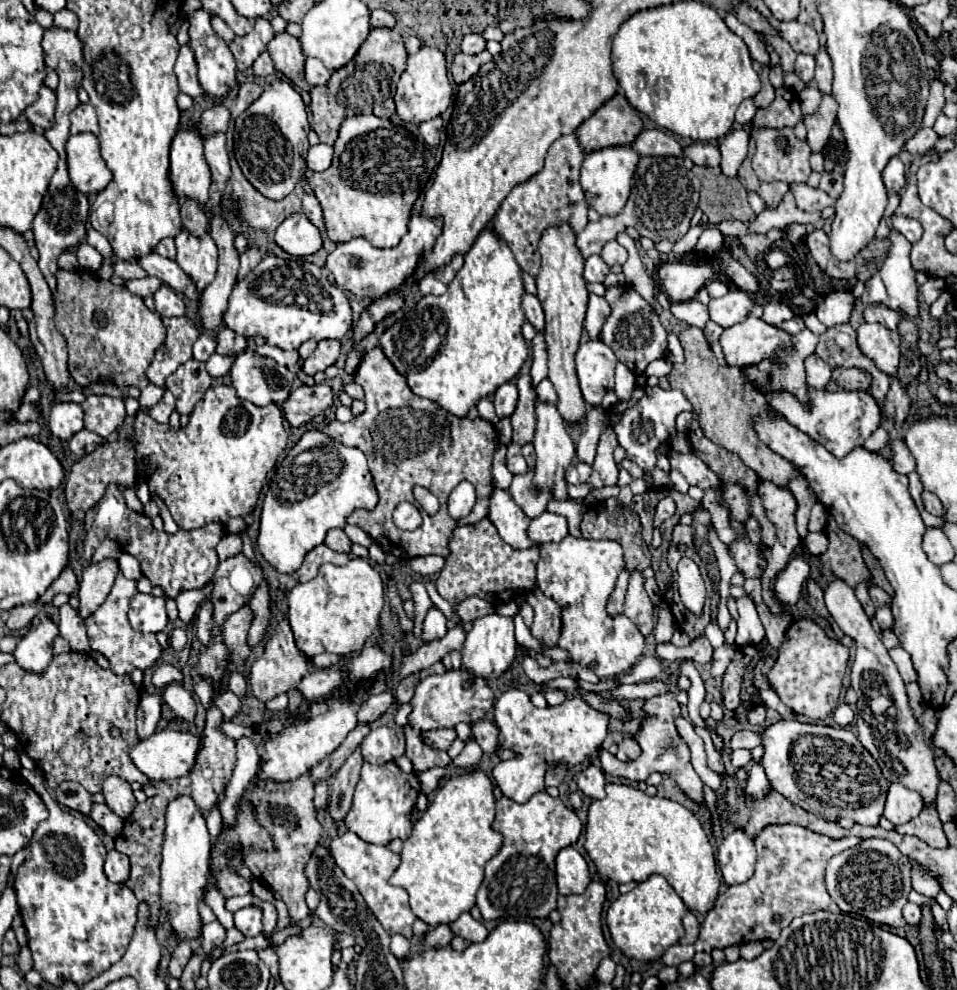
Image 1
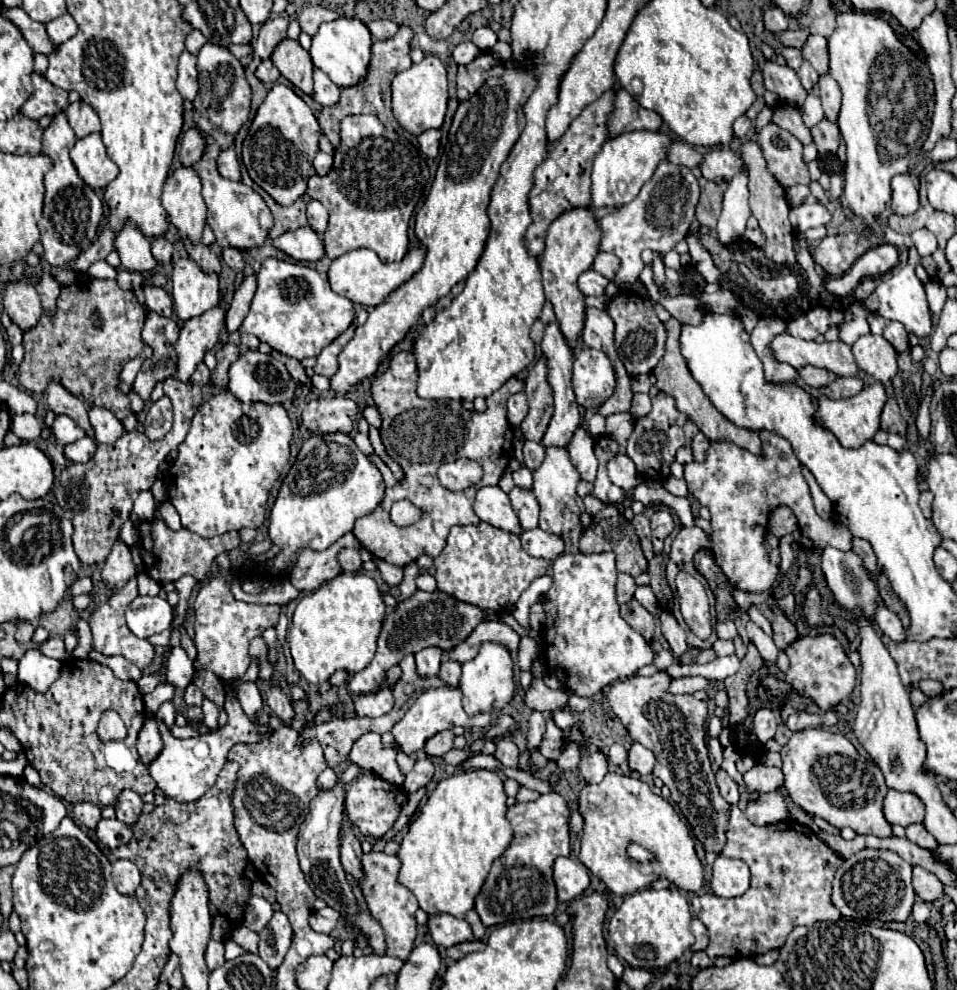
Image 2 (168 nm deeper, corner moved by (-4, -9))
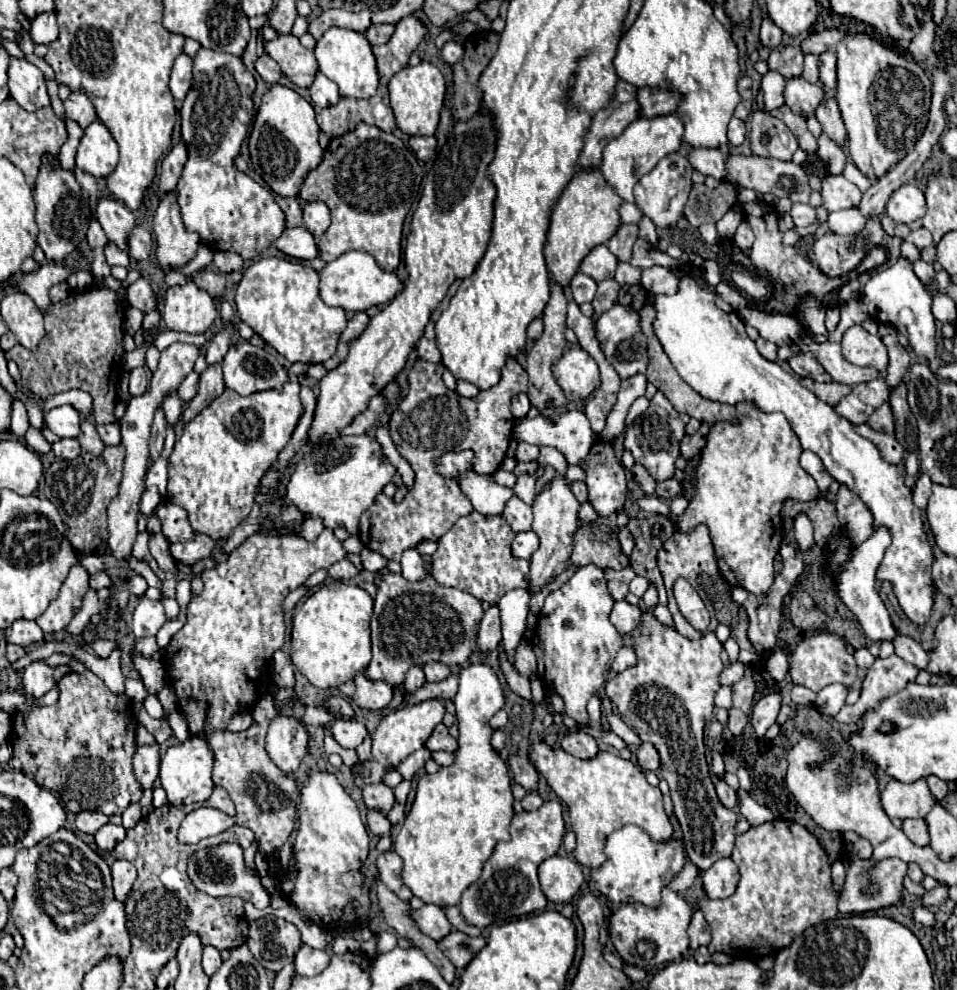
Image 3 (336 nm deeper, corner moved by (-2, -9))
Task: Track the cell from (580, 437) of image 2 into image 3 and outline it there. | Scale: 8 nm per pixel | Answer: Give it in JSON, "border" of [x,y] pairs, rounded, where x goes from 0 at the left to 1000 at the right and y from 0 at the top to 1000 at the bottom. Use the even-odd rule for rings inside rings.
{"border":[[[592,415],[584,421],[580,421],[580,419],[578,421],[567,421],[567,419],[546,421],[538,427],[538,445],[549,445],[549,447],[555,447],[561,452],[567,452],[567,449],[580,452],[590,460],[595,470],[605,470],[613,462],[622,443],[624,443],[624,439],[618,435],[609,415]]]}

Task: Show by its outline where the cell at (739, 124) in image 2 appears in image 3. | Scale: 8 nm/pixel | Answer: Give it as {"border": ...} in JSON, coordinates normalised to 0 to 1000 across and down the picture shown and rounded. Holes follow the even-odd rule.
{"border":[[[766,118],[766,120],[762,122],[762,132],[760,132],[760,136],[762,136],[762,144],[764,144],[764,146],[774,146],[774,144],[778,142],[778,124],[776,124],[774,120]]]}

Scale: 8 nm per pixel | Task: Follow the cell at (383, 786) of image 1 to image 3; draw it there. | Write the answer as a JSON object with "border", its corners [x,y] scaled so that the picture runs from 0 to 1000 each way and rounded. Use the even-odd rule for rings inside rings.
{"border":[[[383,817],[383,835],[390,843],[406,843],[409,839],[409,831],[402,823],[398,823],[396,819],[390,819],[390,817]]]}

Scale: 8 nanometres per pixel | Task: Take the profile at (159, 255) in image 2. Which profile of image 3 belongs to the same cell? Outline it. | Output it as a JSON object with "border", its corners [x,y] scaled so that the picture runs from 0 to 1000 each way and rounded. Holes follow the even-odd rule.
{"border":[[[141,227],[137,231],[137,237],[133,239],[133,247],[135,247],[135,258],[143,264],[149,264],[158,258],[160,254],[160,241],[158,235],[152,233],[147,227]]]}

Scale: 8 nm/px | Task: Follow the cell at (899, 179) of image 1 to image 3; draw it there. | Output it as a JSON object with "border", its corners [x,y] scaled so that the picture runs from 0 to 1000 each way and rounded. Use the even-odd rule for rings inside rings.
{"border":[[[946,185],[931,197],[925,213],[937,225],[954,225],[969,215],[967,197],[958,187]]]}

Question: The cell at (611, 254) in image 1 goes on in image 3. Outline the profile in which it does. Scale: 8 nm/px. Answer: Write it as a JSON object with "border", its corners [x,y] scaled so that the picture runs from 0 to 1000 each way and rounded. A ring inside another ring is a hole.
{"border":[[[626,247],[622,249],[605,268],[605,274],[615,278],[618,282],[622,282],[624,286],[630,282],[638,282],[643,278],[645,272],[645,262],[643,258],[638,258],[638,254],[634,252],[634,247]]]}

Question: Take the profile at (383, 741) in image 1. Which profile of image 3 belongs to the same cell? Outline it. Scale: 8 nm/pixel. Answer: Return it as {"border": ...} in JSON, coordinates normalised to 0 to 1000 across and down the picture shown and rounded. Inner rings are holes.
{"border":[[[358,724],[348,726],[344,738],[346,738],[348,746],[361,757],[371,757],[373,753],[377,753],[377,748],[383,742],[383,736],[381,736],[381,732],[377,728],[373,728],[373,726],[358,726]]]}

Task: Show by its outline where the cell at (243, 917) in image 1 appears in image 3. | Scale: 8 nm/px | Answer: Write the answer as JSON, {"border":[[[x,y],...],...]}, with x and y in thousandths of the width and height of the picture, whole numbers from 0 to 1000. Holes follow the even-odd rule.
{"border":[[[231,852],[227,856],[218,856],[218,858],[208,858],[204,860],[204,864],[200,864],[200,872],[195,874],[195,882],[200,892],[204,892],[204,896],[216,904],[223,904],[223,900],[239,900],[241,906],[252,906],[260,912],[264,912],[269,918],[277,918],[283,912],[283,906],[279,902],[279,898],[273,894],[273,886],[258,876],[256,868],[254,868],[254,856],[250,856],[250,852]]]}

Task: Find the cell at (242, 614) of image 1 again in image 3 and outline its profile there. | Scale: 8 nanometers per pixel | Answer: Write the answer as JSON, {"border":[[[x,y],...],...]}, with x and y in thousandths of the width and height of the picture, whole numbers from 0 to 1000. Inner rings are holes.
{"border":[[[338,534],[329,546],[315,542],[277,542],[273,538],[264,538],[248,555],[243,555],[233,569],[210,579],[212,597],[197,607],[195,627],[191,635],[179,643],[170,660],[175,668],[177,692],[185,702],[187,718],[193,722],[200,742],[218,746],[223,738],[237,738],[239,726],[246,720],[264,716],[271,704],[281,700],[283,694],[273,692],[283,692],[283,680],[279,676],[283,674],[285,660],[298,654],[295,610],[299,601],[319,589],[331,575],[344,575],[361,561],[363,557],[346,534]]]}

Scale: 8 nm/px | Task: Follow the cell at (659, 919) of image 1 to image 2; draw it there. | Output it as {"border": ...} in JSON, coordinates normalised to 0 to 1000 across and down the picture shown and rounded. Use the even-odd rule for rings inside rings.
{"border":[[[672,898],[668,902],[655,904],[649,916],[643,920],[643,924],[636,930],[636,948],[641,953],[643,965],[651,969],[657,977],[684,979],[710,969],[716,963],[716,959],[720,959],[726,953],[720,940],[720,932],[720,910],[712,904],[710,898]]]}

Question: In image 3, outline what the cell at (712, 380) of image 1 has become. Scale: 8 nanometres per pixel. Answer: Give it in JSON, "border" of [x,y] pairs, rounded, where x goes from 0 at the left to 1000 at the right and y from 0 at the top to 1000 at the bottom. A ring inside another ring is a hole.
{"border":[[[674,306],[670,312],[668,312],[668,330],[672,330],[672,338],[676,338],[676,357],[678,357],[678,371],[676,371],[676,383],[678,387],[682,387],[687,393],[693,395],[693,399],[701,405],[701,409],[710,415],[710,417],[718,417],[720,421],[726,421],[730,425],[739,425],[741,429],[747,427],[747,425],[768,425],[768,411],[760,409],[760,407],[743,407],[741,403],[735,403],[728,395],[724,395],[705,375],[705,371],[701,369],[701,365],[697,363],[691,346],[687,344],[684,336],[682,336],[682,312],[678,306]]]}

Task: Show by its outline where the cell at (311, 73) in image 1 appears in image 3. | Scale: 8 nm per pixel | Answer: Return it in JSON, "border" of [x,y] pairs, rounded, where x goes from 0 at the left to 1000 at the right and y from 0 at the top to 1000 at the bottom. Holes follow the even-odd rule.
{"border":[[[331,74],[327,86],[323,88],[323,94],[325,94],[327,104],[333,106],[333,108],[350,106],[350,104],[356,100],[352,86],[350,86],[346,80],[342,80],[338,74]]]}

